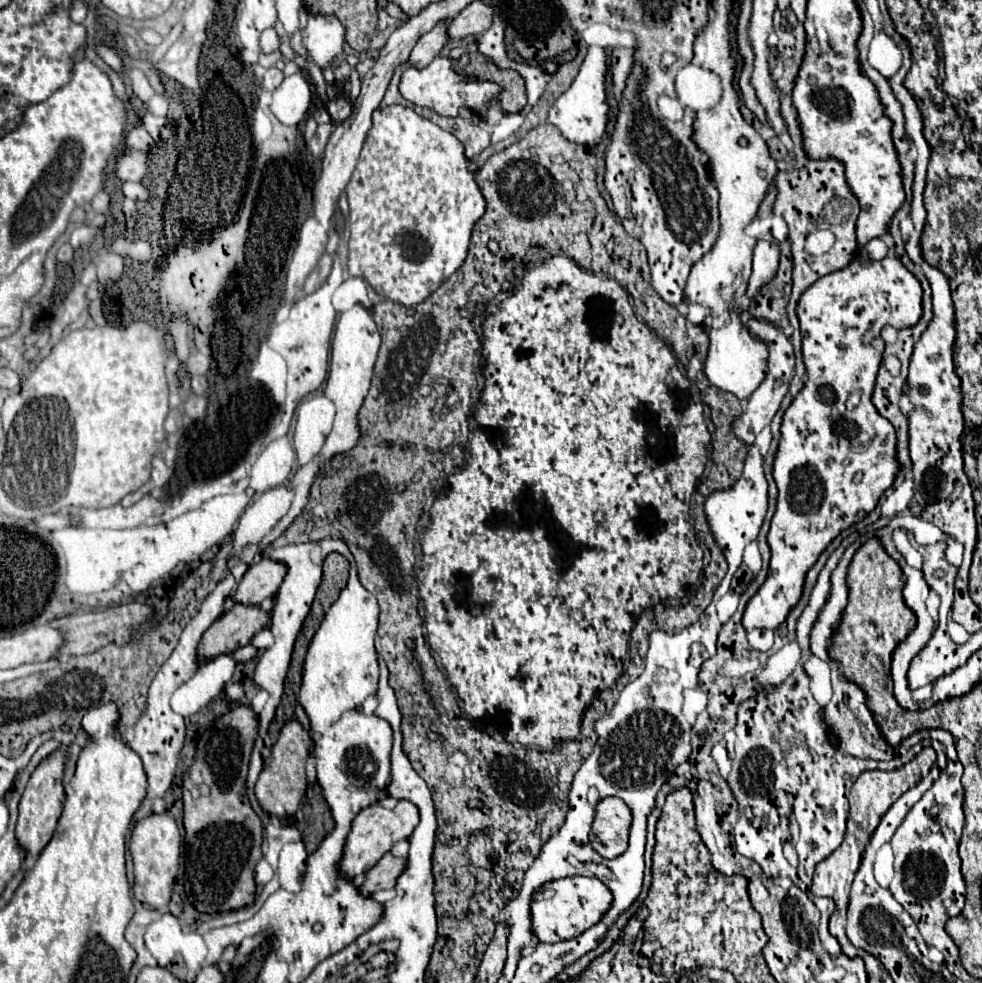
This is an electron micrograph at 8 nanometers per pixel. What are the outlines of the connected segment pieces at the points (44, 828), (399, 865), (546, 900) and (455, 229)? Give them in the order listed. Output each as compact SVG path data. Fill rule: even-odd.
M61 747L33 771L33 775L27 783L27 789L21 797L21 803L19 803L19 821L15 827L15 835L19 839L19 847L23 847L23 851L33 857L39 857L41 851L45 849L45 845L51 841L57 821L63 811L63 801L65 801L63 781L61 781L63 763L65 763L65 749Z
M385 853L381 861L367 871L365 883L359 887L361 893L373 895L381 889L393 889L395 879L399 879L405 865L407 865L407 857L395 857L393 853Z
M565 877L559 881L545 883L533 895L533 903L531 903L533 933L543 943L557 943L557 941L579 937L583 931L599 923L599 919L611 909L611 903L613 903L613 895L609 887L599 879Z
M389 105L375 111L373 125L345 193L351 207L349 273L363 277L379 295L405 307L421 303L463 265L473 225L485 211L485 197L479 191L479 183L475 183L475 173L469 169L463 143L403 105Z

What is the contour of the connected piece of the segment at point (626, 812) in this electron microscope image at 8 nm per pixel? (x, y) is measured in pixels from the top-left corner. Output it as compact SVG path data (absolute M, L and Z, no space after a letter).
M605 797L597 805L595 821L591 827L591 845L605 857L615 859L627 851L631 829L631 809L619 797Z

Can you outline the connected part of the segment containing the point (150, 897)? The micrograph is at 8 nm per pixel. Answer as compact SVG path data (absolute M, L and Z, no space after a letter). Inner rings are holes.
M153 813L147 819L139 821L133 829L129 851L131 851L133 863L135 863L135 889L139 891L143 903L149 909L165 911L171 901L173 883L177 877L177 869L179 869L182 842L183 838L177 829L175 819L169 813L165 813L165 815Z

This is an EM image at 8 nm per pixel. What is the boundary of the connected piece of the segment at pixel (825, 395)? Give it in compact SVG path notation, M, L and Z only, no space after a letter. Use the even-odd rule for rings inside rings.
M867 255L859 257L855 265L835 271L815 281L799 299L797 315L803 333L803 361L807 367L807 383L793 399L791 407L783 415L779 451L773 463L773 477L779 487L777 511L767 535L771 547L769 577L763 587L751 597L743 613L743 627L749 629L777 629L799 603L803 595L805 575L815 565L827 545L855 521L865 519L875 507L879 497L893 485L899 473L899 461L895 459L897 435L891 423L875 411L871 403L871 391L875 387L877 369L883 359L885 343L881 329L885 325L913 327L923 317L923 287L919 279L907 271L899 257L885 257L873 261ZM853 393L861 393L861 403L855 409L847 409L847 399ZM853 445L863 445L861 453L851 451Z

